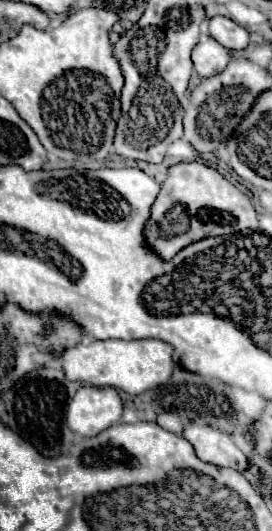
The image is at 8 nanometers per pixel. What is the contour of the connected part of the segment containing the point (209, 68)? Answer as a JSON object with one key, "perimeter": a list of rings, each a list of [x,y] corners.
{"perimeter":[[[204,35],[198,45],[192,49],[192,63],[200,77],[212,77],[226,69],[228,65],[228,49],[220,47],[212,37]]]}

